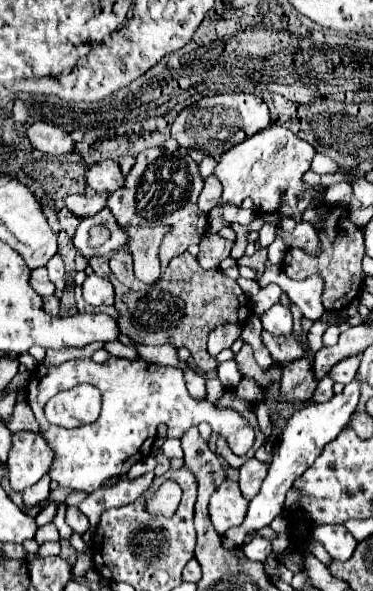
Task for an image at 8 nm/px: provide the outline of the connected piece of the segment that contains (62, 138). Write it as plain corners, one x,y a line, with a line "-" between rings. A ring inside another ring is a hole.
33,122
27,130
27,138
29,142
43,154
51,154
51,156
61,156
73,150
73,140
71,136
53,124
47,122

